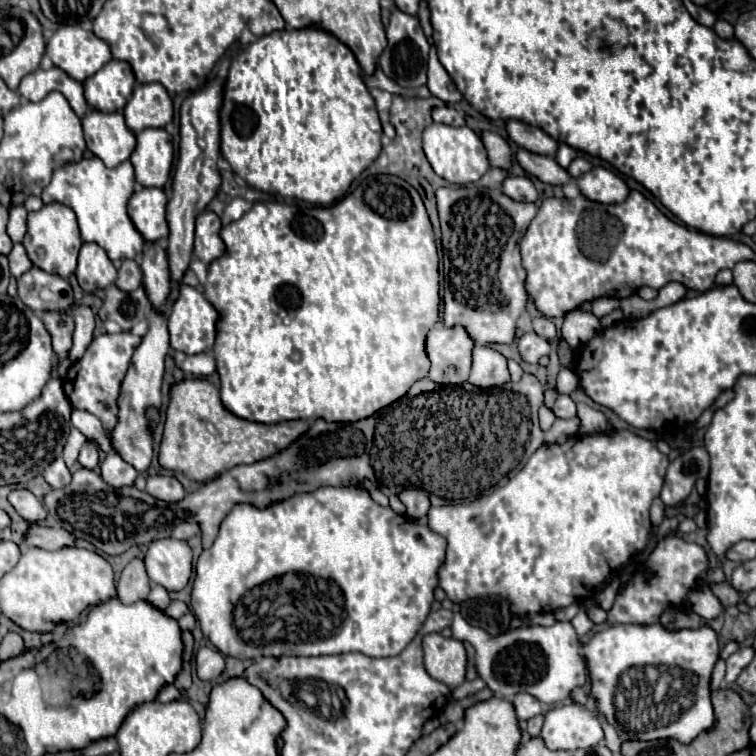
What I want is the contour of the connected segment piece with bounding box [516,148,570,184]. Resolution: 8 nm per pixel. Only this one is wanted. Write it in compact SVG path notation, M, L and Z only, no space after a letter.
M518 148L516 152L516 160L518 164L532 176L536 176L542 182L548 184L566 184L568 182L568 172L564 168L560 168L556 164L556 160L552 160L550 156L540 156L534 152L528 152L524 148Z

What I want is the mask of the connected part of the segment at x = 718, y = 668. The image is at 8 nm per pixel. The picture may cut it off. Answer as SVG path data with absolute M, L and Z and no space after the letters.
M721 658L717 661L711 677L711 689L719 690L722 687L726 674L726 663Z

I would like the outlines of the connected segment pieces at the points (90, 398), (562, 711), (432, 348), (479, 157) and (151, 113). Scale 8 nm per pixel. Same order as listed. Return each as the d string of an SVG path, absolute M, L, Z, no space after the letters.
M130 332L100 334L92 340L86 354L70 366L64 378L64 392L72 402L72 406L98 416L106 432L110 432L116 424L116 398L118 398L120 382L128 370L130 356L138 344L140 344L140 336L134 336Z
M566 704L544 714L540 738L550 750L578 750L596 746L604 738L604 732L590 708Z
M436 324L426 338L426 356L430 358L428 378L438 384L462 384L468 380L474 342L464 328L446 328Z
M430 124L430 126L426 126L426 130L422 134L422 146L430 166L434 168L434 172L450 184L464 186L464 184L476 182L490 168L488 156L486 156L486 150L484 150L480 136L468 126L452 128L446 124Z
M138 84L124 108L126 126L132 132L144 128L164 128L172 120L172 100L162 84Z

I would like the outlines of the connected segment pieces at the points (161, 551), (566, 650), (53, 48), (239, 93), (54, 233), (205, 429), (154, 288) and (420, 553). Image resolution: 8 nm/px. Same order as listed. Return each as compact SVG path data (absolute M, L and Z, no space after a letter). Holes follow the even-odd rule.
M162 538L162 540L154 540L148 546L146 552L146 570L148 576L154 584L164 586L168 592L178 592L182 590L192 574L192 548L188 546L186 540L174 540L174 538Z
M454 614L452 636L468 640L476 648L476 668L494 694L514 698L514 694L528 692L542 704L550 706L568 698L570 690L584 686L586 668L580 656L578 634L570 622L556 622L552 626L516 628L502 636L490 636L482 628L470 626L460 614ZM582 680L582 682L580 682Z
M80 26L58 28L46 44L46 54L76 82L84 82L112 60L108 44Z
M306 28L306 30L294 30L294 32L276 32L276 34L266 34L262 36L262 40L250 44L232 64L230 64L230 72L228 78L224 82L224 100L222 100L222 108L220 108L220 152L222 156L228 160L228 164L232 166L232 172L236 176L240 176L242 180L246 180L252 188L258 188L262 192L272 192L272 194L280 194L280 196L288 196L288 198L296 198L302 202L310 202L310 204L332 204L336 200L340 200L352 180L356 176L360 176L380 154L382 144L382 126L378 120L378 112L376 112L376 104L374 98L368 92L368 86L362 78L362 70L360 64L356 60L356 56L352 54L352 50L342 44L336 36L332 36L326 30L320 28Z
M46 204L42 210L30 212L28 214L28 232L26 232L22 244L34 266L42 268L48 274L58 274L62 278L72 276L76 272L76 258L78 258L78 250L82 246L82 238L78 232L74 212L62 204Z
M192 378L172 384L158 454L158 462L162 468L184 472L190 480L196 482L210 482L218 474L224 474L234 466L254 464L258 460L274 456L276 452L292 444L308 428L306 420L290 420L278 424L260 424L242 420L232 412L228 412L222 406L222 402L218 408L218 396L220 396L218 388L208 380Z
M150 242L146 246L140 266L148 298L160 312L164 312L166 298L170 294L170 274L168 274L168 254L160 246L160 242Z
M326 486L326 488L318 488L318 490L314 490L314 492L310 492L310 494L296 494L296 496L292 496L290 500L278 502L278 504L266 508L266 510L256 510L256 508L252 508L250 504L238 504L238 506L234 506L234 508L230 510L230 514L222 520L222 526L220 526L220 532L218 532L214 544L212 544L208 550L204 550L204 552L200 554L200 558L198 558L198 564L196 564L196 580L194 580L194 588L192 588L192 604L190 604L190 606L192 606L192 612L194 612L196 622L198 622L200 628L202 628L202 634L204 634L206 638L210 638L210 642L212 642L224 656L232 656L232 658L240 658L240 660L260 658L260 656L286 656L286 654L288 654L288 656L320 656L320 654L344 654L344 652L362 652L362 654L374 656L374 658L396 656L396 654L400 654L400 652L406 648L406 644L416 636L416 632L420 630L422 622L426 620L426 616L428 616L428 612L430 612L430 604L434 602L434 590L438 588L438 570L440 570L440 566L442 566L444 560L446 560L446 540L444 540L440 534L434 534L434 530L430 530L426 524L418 524L416 520L410 520L410 522L408 522L406 516L396 514L392 508L384 508L384 506L376 504L376 502L370 498L370 494L368 494L366 490L362 490L360 486L342 486L342 488ZM242 596L248 596L248 642L246 642L244 638L240 638L238 628L234 626L234 608L236 608L236 604L240 602Z

